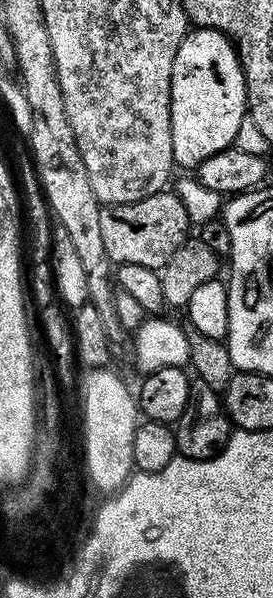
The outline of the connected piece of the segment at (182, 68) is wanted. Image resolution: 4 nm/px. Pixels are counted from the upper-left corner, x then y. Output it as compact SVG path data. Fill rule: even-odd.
M195 28L188 31L187 36L177 46L177 58L173 58L173 82L171 83L171 125L173 126L173 158L176 165L183 170L195 170L205 158L217 154L221 150L232 147L237 138L237 130L240 129L243 116L247 115L247 79L243 76L243 65L239 63L238 51L230 36L219 32L216 28Z

